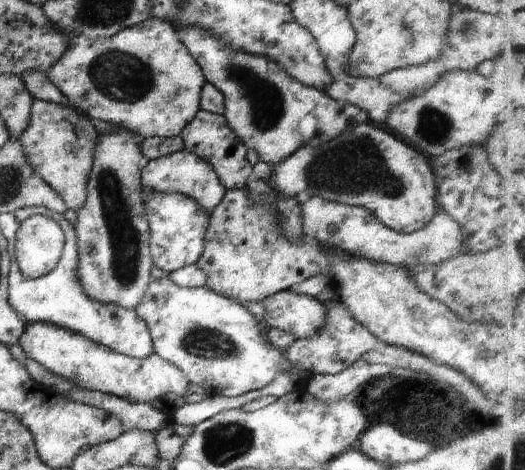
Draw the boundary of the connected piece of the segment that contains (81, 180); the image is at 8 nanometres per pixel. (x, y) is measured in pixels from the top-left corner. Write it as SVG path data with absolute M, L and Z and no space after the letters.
M34 99L29 125L19 137L29 165L61 196L68 209L75 212L87 197L87 179L93 165L97 135L91 121L77 113L75 108Z

